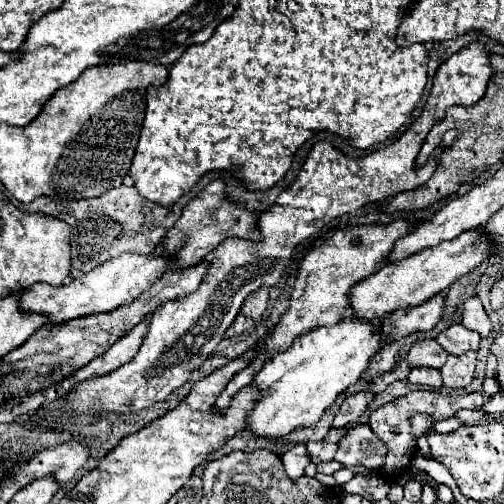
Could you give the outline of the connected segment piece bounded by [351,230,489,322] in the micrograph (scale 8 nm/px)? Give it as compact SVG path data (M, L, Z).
M469 230L457 236L455 240L441 242L433 248L421 250L405 260L385 264L379 272L367 276L359 284L351 288L351 316L361 318L365 322L375 322L385 318L389 312L407 310L427 302L431 296L445 292L457 278L471 272L477 264L481 264L489 252L489 242L481 236L479 230Z

